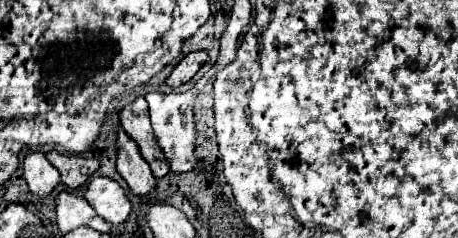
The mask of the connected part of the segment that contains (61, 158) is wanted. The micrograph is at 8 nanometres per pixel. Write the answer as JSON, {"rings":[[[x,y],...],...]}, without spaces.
{"rings":[[[58,151],[46,153],[48,161],[60,171],[62,183],[70,189],[78,189],[88,181],[88,177],[98,169],[96,157],[82,157],[82,155],[64,155]]]}

